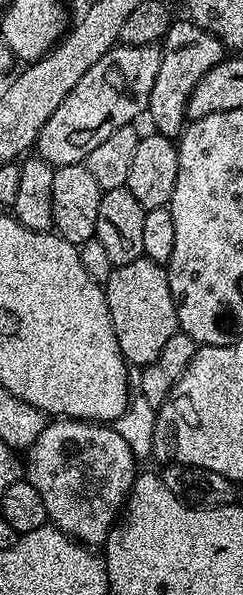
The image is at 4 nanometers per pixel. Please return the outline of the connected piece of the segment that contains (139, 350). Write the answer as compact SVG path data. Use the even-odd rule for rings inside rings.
M146 258L112 267L105 291L113 334L117 334L117 346L121 346L123 359L131 366L151 364L153 358L161 354L165 342L180 331L166 267Z

